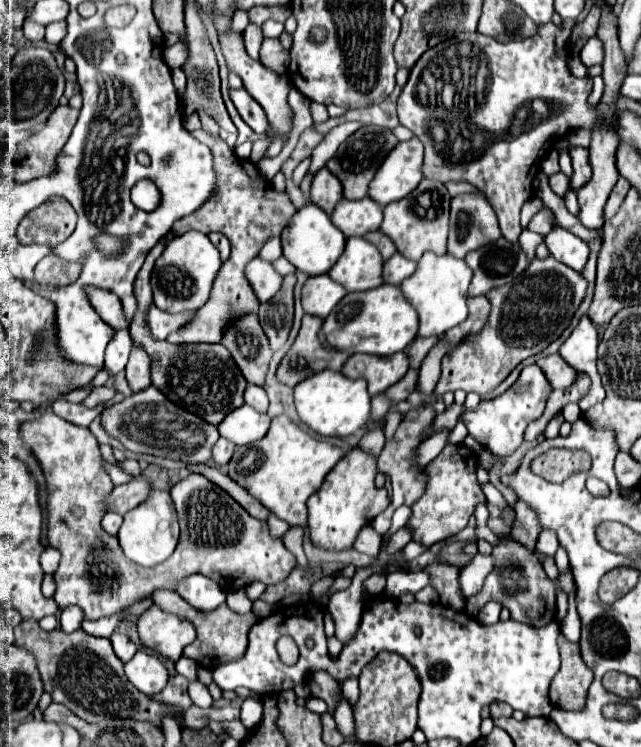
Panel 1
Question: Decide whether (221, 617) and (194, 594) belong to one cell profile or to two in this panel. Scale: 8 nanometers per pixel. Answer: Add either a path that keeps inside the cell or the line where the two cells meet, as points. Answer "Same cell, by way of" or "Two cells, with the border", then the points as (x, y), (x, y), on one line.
Two cells, with the border (176, 590), (188, 604), (192, 605), (192, 608), (200, 612), (213, 612), (216, 608), (226, 603)

